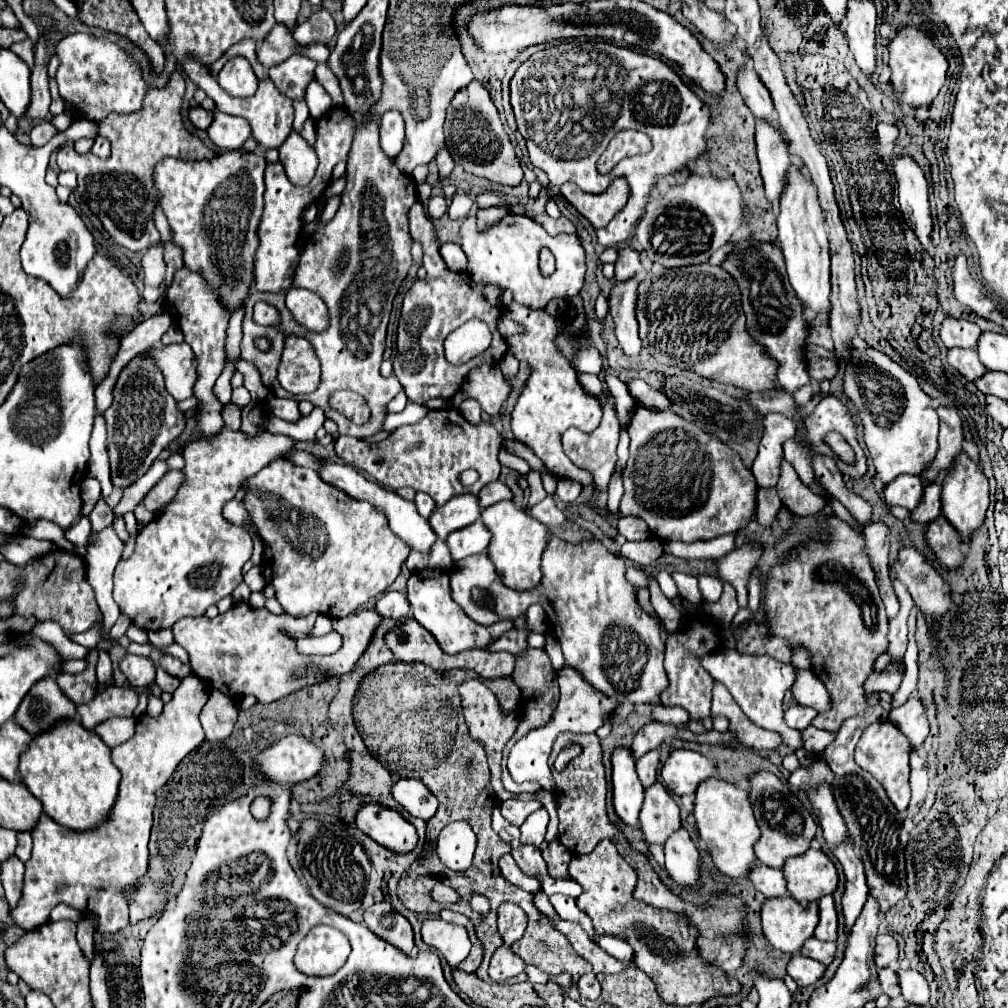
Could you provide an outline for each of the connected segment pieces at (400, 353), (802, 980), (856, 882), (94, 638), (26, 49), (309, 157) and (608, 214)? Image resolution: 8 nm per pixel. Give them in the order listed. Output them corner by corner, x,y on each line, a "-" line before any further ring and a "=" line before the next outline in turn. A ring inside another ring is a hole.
419,201
409,209
407,217
411,223
413,241
419,241
423,245
423,251
425,251
423,267
427,269
427,277
417,279
403,299
403,311
401,311
399,329
397,329
397,349
393,355
393,373
401,381
411,403
423,405
429,399
437,399
437,397
449,401
461,389
471,367
479,367
479,363
499,363
503,359
503,355
507,353
507,343
495,325
497,317
503,311
503,305
499,301
501,289
499,287
483,287
483,285
479,287
477,283
471,281
471,277
467,273
453,273
445,265
445,261
439,253
439,243
437,243
433,221
431,221
431,217
425,215
425,209
-
473,317
477,317
489,325
489,329
493,333
493,343
483,355
471,359
471,363
465,363
459,367
449,365
443,355
443,341
451,331
455,331
459,325
463,325
465,321
469,321
-
411,329
423,329
423,331
417,337
413,337
=
795,955
787,963
787,973
797,981
799,987
807,987
807,985
817,983
823,977
823,971
825,971
823,963
811,961
805,955
=
847,843
839,845
833,849
833,853
839,859
845,873
845,891
843,891
841,903
843,903
843,917
845,917
845,935
849,935
855,919
863,909
869,887
865,883
863,861
855,855
853,845
847,845
=
102,622
97,623
92,629
80,635
69,632
65,633
66,635
69,635
69,639
71,639
71,641
91,649
95,648
97,643
101,640
101,636
99,634
101,625
=
25,39
25,41
21,41
21,43
15,43
15,45
11,45
9,49
11,49
15,55
19,55
19,57
33,69
35,57
33,57
33,43
31,43
31,39
=
292,130
278,151
279,161
285,165
289,181
295,186
307,186
313,179
319,163
314,149
=
617,178
605,193
599,195
583,193
579,187
575,187
575,183
563,183
561,193
583,217
593,223
595,229
599,229
619,211
619,207
623,207
623,203
627,203
629,189
624,178

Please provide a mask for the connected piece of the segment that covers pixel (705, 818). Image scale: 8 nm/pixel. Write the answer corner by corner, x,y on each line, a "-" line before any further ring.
709,777
697,787
693,815
699,837
707,845
717,869
729,877
745,877
755,863
753,843
759,839
759,827
751,815
751,805
747,803
747,791
733,783

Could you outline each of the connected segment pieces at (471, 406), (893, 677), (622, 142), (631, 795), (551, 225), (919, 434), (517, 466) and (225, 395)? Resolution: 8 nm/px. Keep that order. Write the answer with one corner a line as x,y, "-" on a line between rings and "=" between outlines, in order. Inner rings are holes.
475,401
463,403
461,413
465,415
465,419
467,419
469,423
473,423
473,425
479,425
479,423
481,423
481,407
479,407
479,403
475,403
=
874,670
868,677
864,685
865,696
875,691
887,691
887,693
897,693
901,687
904,673
901,672
887,672
=
619,131
609,147
605,149
605,153
599,157
597,161
597,169
601,173
611,171
621,159
637,155
637,153
645,153
651,149
651,141
647,139
647,135
643,135
641,131
=
629,749
613,753
613,807
625,825
639,825
639,811
643,805
643,787
635,773
635,759
=
527,211
526,215
543,226
551,236
556,236
560,233
577,233
575,225
564,216
555,219
546,213
534,215
532,211
=
851,347
849,357
845,357
845,377
843,377
843,391
847,399
855,405
857,415
863,423
863,439
873,457
873,465
877,469
877,477
883,483
889,483
901,473
919,475
935,457
937,451
937,431
939,431
939,417
931,405
931,397
919,387
917,379
905,371
899,363
895,363
889,355
881,353
875,347
=
505,445
501,447
501,453
499,453
499,461
505,465
505,467
509,467
509,469
513,469
513,471
517,471
517,473
521,473
521,475
527,475
529,471
531,471
531,467
529,467
529,463
525,461
525,459
521,459
521,457
517,457
517,455
513,455
=
239,359
224,368
219,379
217,379
217,383
215,383
215,389
213,389
215,395
219,397
219,401
221,401
223,405
231,401
231,378
236,372
237,361
239,361

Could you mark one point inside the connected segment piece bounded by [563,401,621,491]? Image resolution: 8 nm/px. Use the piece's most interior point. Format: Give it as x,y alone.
595,451

